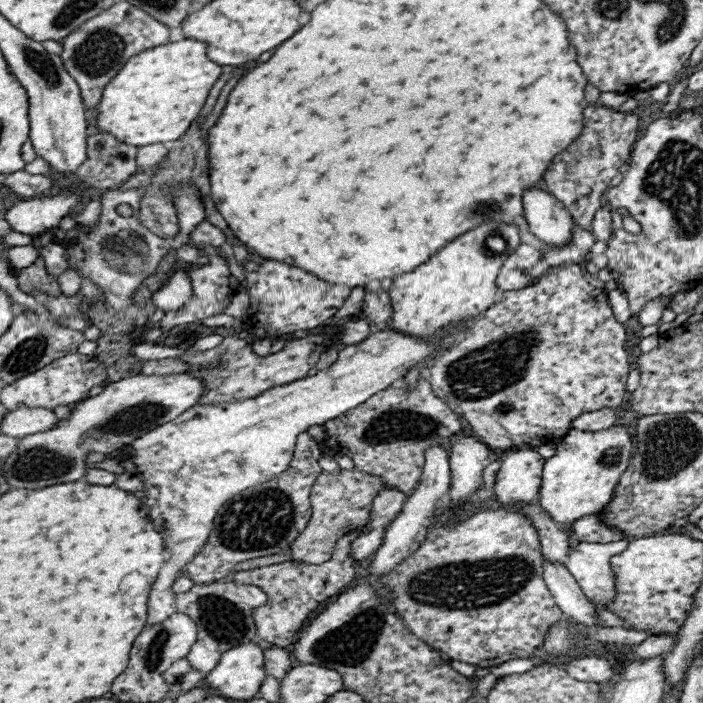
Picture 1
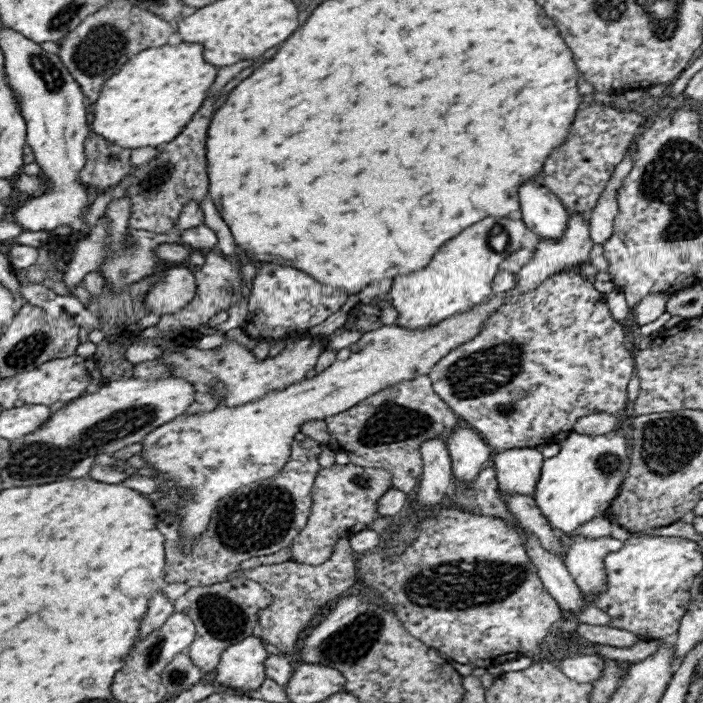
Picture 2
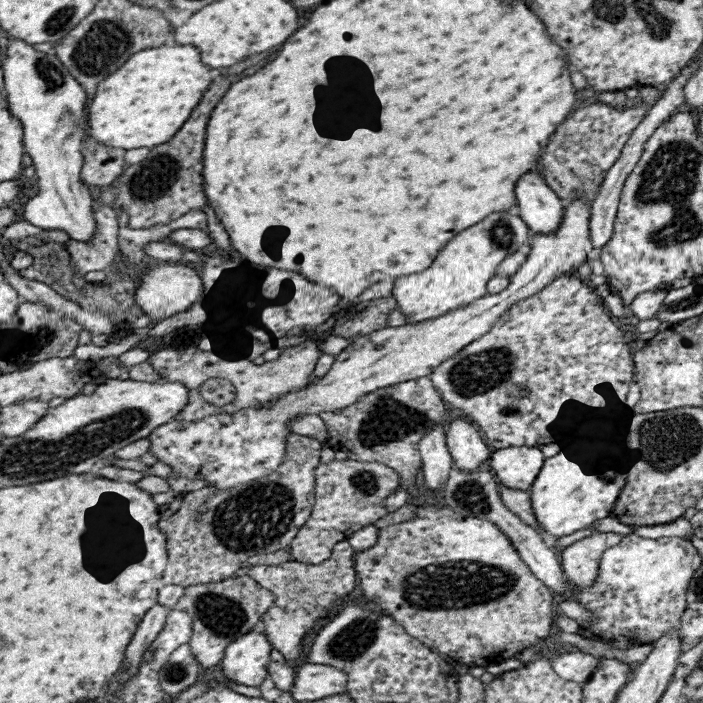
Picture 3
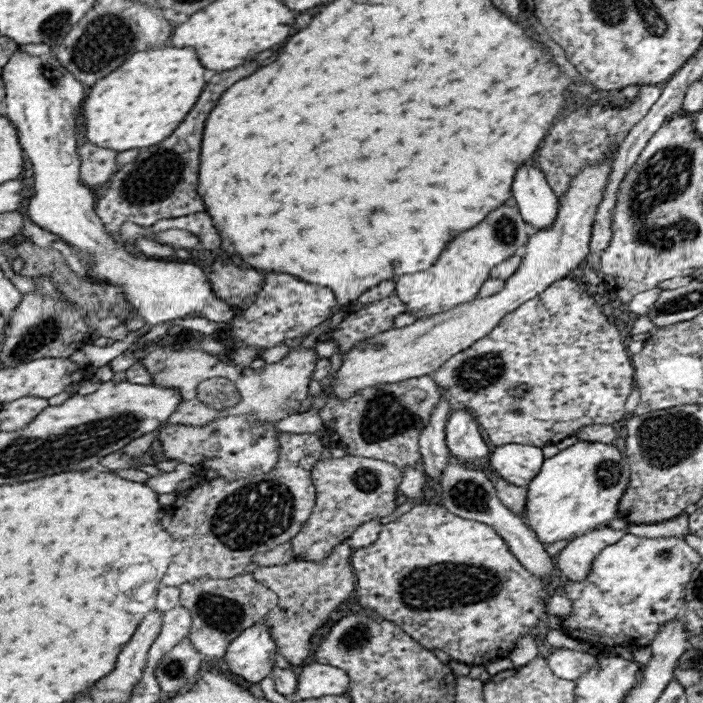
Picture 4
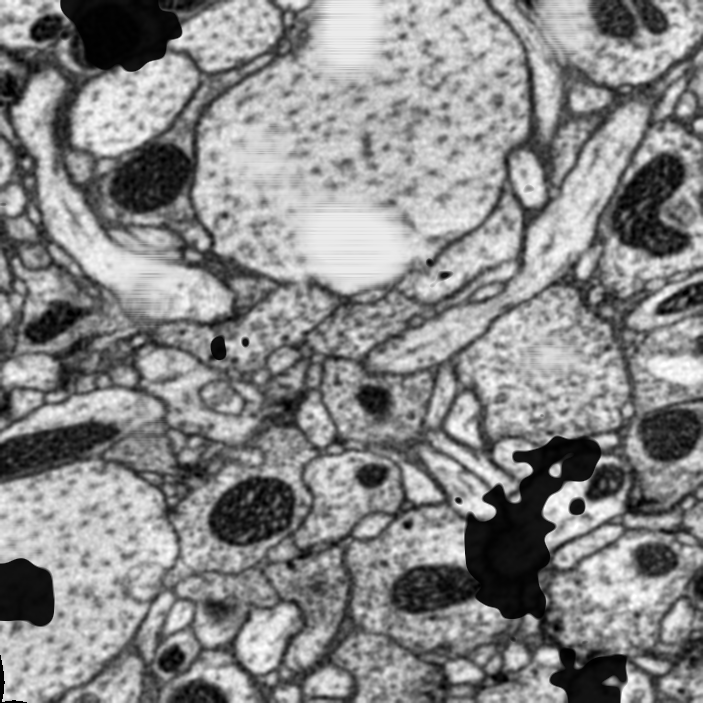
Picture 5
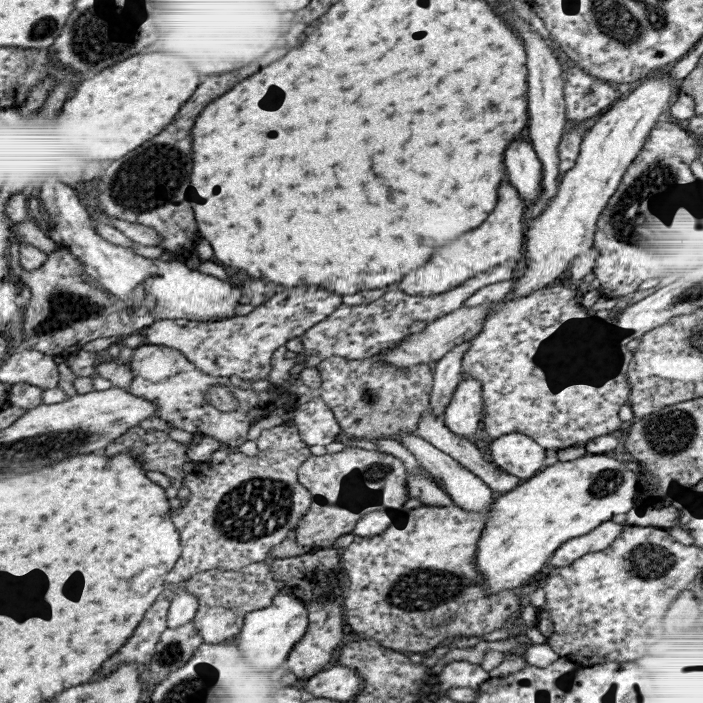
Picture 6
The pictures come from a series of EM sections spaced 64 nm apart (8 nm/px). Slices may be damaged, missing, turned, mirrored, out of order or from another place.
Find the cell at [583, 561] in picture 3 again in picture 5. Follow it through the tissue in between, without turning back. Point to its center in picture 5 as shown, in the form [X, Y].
[564, 558]

